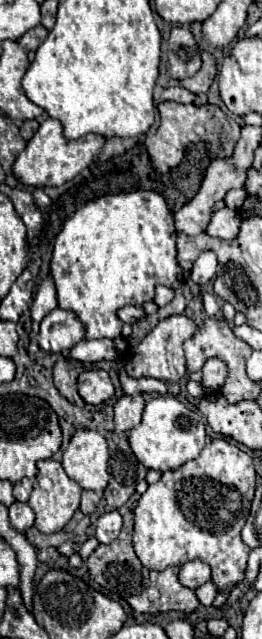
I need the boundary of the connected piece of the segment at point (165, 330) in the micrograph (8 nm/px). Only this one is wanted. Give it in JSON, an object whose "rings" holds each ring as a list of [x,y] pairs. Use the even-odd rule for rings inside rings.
{"rings":[[[182,314],[162,320],[136,348],[128,348],[124,352],[122,362],[128,370],[128,376],[130,378],[146,376],[146,378],[158,378],[166,382],[178,382],[186,374],[186,358],[184,358],[182,344],[184,340],[192,338],[196,330],[198,326],[188,316],[182,316]]]}

